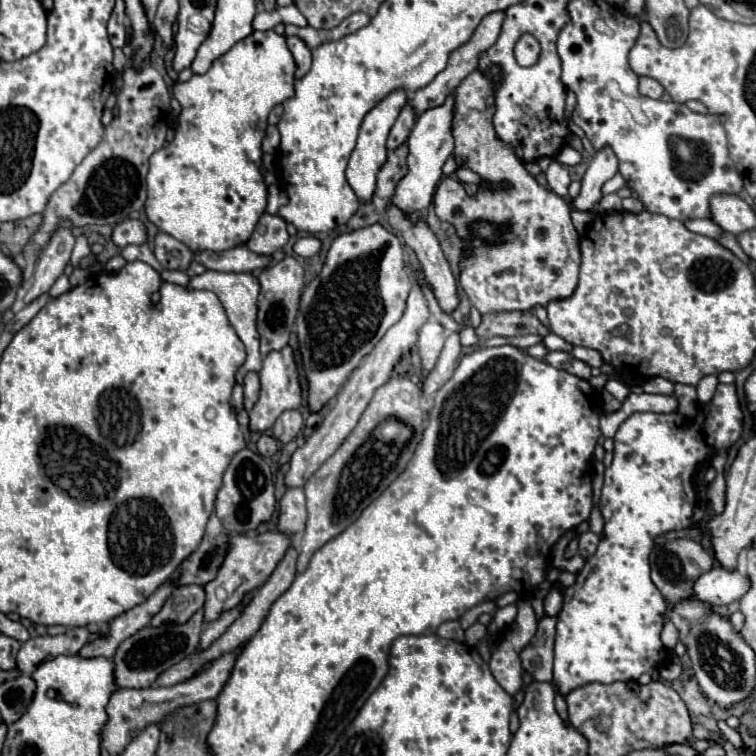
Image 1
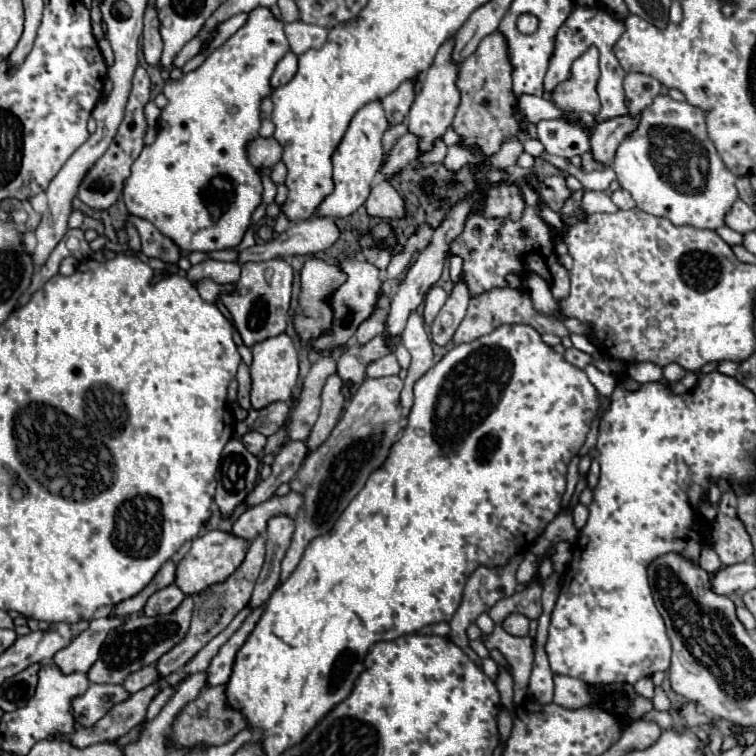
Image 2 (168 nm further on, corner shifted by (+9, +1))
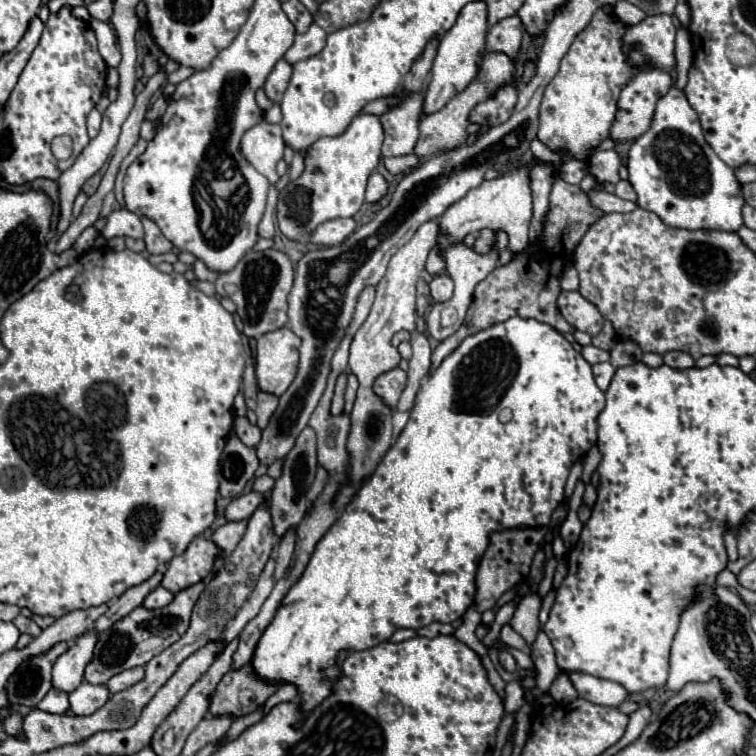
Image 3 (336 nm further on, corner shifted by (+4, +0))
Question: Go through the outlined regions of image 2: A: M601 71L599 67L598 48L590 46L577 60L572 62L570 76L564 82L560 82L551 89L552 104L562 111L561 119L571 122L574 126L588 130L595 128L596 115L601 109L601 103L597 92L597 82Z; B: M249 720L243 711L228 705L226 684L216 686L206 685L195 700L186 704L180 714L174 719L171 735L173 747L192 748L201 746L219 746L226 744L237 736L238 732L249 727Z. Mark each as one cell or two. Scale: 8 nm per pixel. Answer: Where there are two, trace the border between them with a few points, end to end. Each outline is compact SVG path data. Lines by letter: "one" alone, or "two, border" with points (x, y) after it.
A: one
B: one

